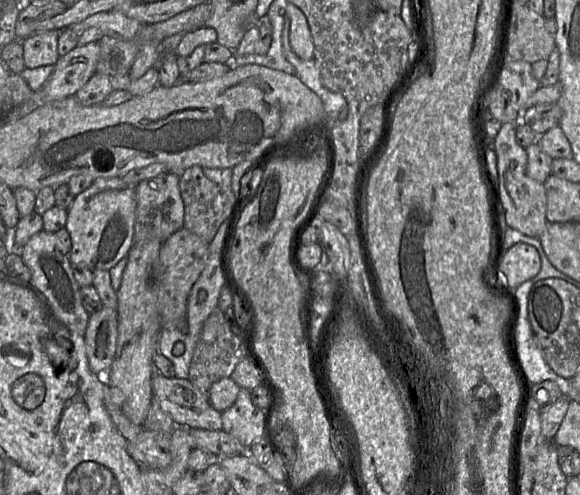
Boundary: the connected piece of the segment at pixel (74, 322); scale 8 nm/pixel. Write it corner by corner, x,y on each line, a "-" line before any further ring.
45,230
38,232
20,249
20,255
31,271
30,284
44,296
54,318
72,332
84,336
90,314
83,305
81,286
74,278
69,255
61,253
55,234

